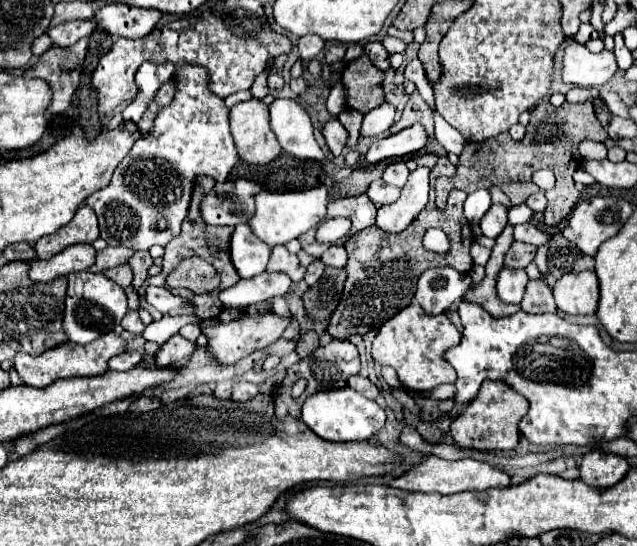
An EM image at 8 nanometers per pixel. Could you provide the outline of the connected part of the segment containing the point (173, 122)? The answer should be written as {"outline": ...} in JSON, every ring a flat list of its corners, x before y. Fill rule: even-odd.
{"outline":[[181,62,175,68,173,80,177,82,175,96,165,108,157,112,153,128,137,140,125,160,115,168,111,184,85,200,85,204,95,210,99,218,101,238,109,246,127,246,133,250,149,250,153,244,167,246,181,234,181,224,187,218,197,178,211,176,215,182,225,182,229,172,241,162,229,128,229,108,225,106,225,100,221,100,221,96,209,90,209,70,199,64]]}

